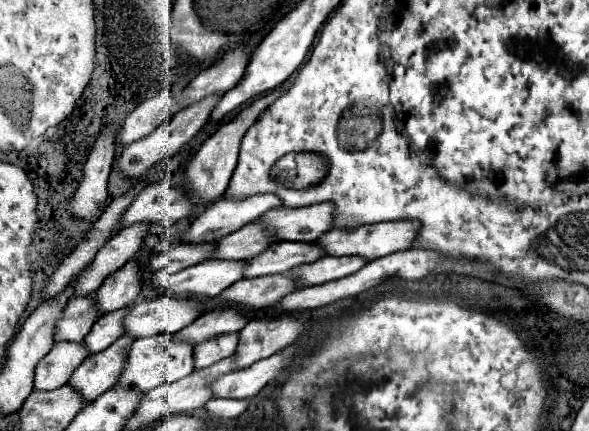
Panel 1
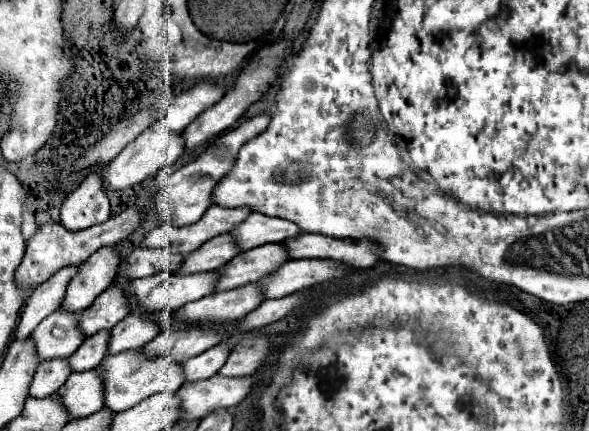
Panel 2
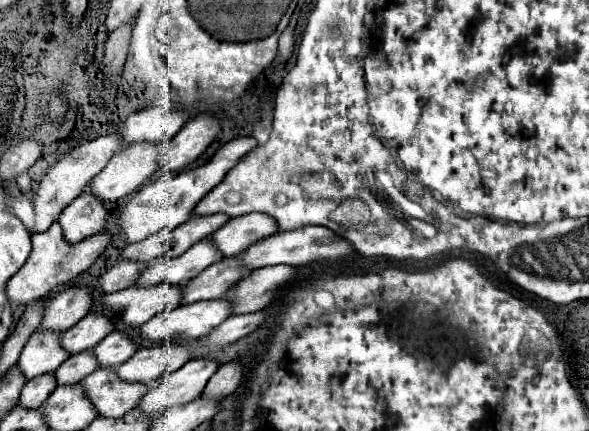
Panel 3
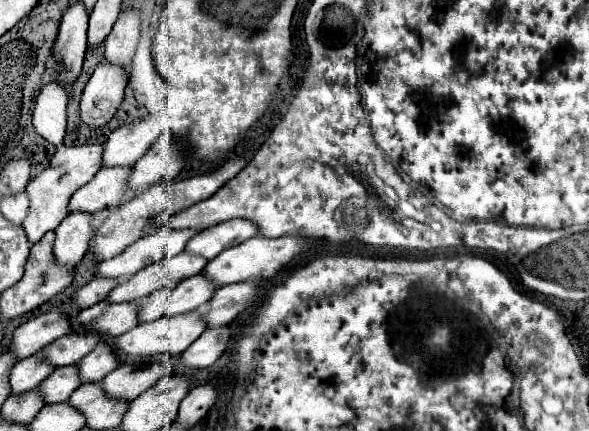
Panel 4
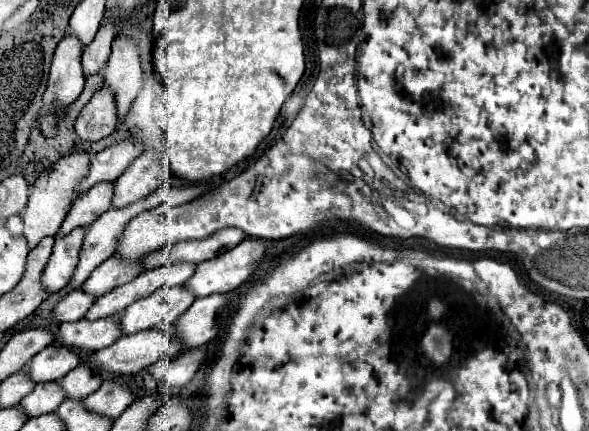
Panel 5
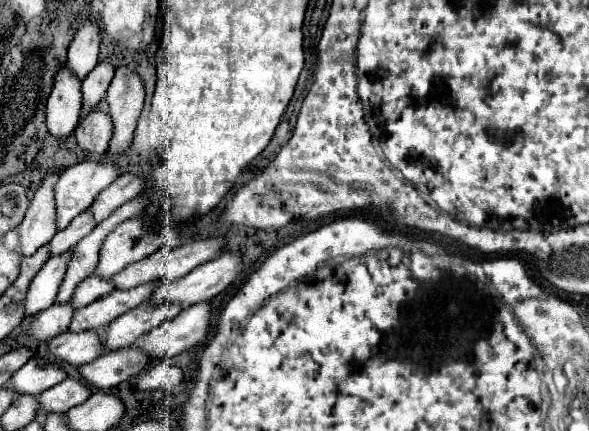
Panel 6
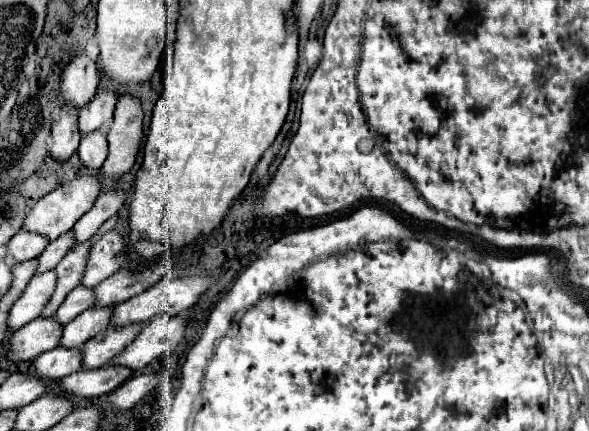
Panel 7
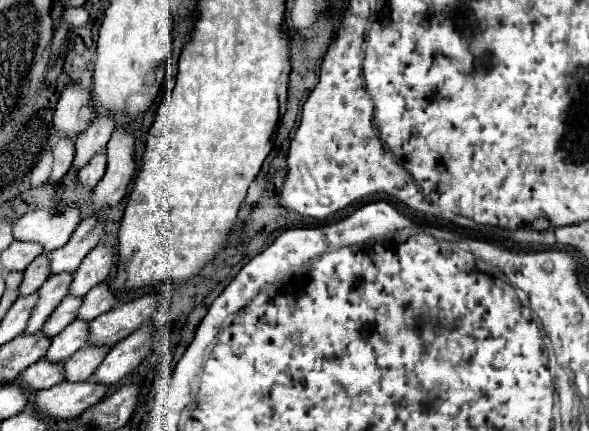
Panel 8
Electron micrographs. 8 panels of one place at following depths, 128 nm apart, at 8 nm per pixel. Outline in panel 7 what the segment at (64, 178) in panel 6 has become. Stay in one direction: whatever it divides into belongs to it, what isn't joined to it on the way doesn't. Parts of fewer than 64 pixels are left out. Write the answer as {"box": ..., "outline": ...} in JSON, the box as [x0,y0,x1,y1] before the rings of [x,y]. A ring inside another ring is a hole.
{"box":[22,176,100,242],"outline":[[[80,176],[80,178],[60,186],[58,190],[46,194],[44,198],[40,198],[36,202],[36,206],[24,218],[24,226],[22,228],[28,230],[28,232],[34,232],[34,234],[42,234],[44,238],[48,238],[52,242],[52,240],[56,240],[62,234],[72,230],[72,226],[80,220],[80,216],[84,216],[92,208],[92,204],[96,202],[98,194],[100,194],[98,178],[96,176]]]}

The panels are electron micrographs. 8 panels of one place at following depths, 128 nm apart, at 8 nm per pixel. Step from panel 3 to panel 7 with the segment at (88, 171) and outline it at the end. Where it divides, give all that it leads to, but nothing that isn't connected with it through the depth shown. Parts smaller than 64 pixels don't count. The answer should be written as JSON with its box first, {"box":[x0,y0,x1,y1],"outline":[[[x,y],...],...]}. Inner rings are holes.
{"box":[8,232,48,264],"outline":[[[18,232],[8,242],[8,254],[12,256],[12,262],[20,264],[32,258],[38,258],[46,246],[48,246],[48,240],[44,236],[30,234],[30,232]]]}

